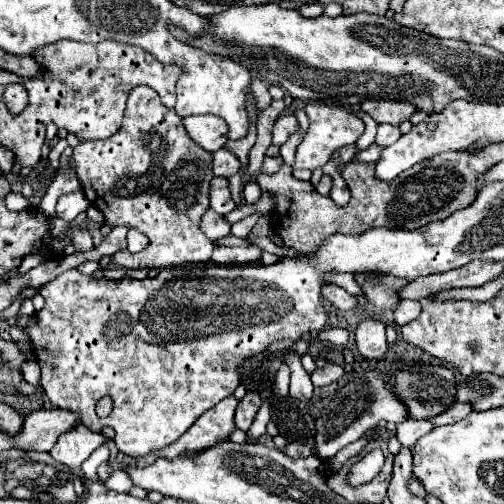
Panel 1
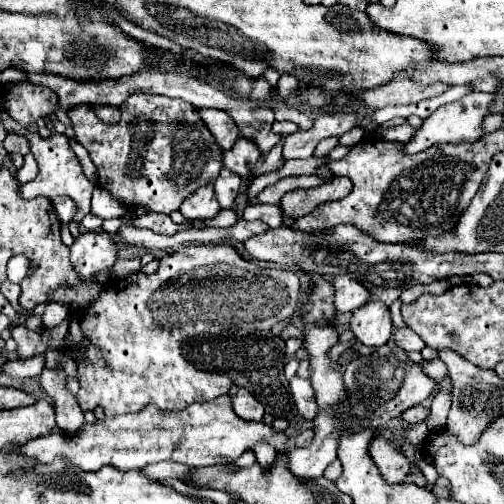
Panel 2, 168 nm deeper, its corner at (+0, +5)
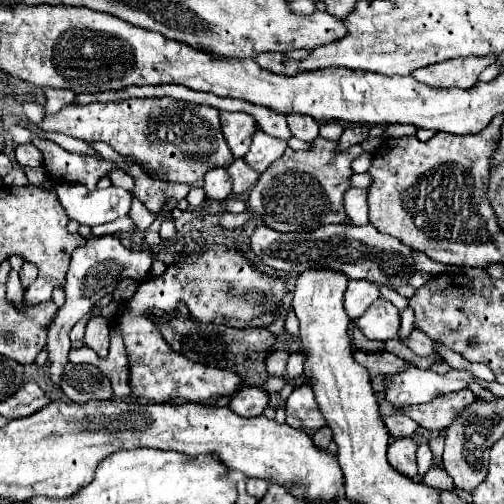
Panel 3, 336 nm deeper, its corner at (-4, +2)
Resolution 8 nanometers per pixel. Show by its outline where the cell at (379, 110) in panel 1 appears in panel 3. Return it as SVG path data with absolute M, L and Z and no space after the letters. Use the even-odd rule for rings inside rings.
M495 56L487 58L453 58L443 64L435 66L425 66L415 70L411 76L431 88L441 88L441 90L451 90L451 88L473 88L477 82L477 76L481 70L491 66Z

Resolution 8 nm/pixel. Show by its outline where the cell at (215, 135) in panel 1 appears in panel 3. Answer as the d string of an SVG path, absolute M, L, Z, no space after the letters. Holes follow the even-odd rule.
M221 112L221 130L223 136L233 152L235 158L243 158L247 154L253 132L255 132L255 118L245 112Z

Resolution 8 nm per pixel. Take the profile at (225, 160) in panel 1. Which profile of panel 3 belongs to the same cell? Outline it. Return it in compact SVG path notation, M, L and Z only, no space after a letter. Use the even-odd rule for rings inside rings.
M255 132L253 142L249 152L243 156L243 160L255 170L255 172L265 172L271 162L275 162L281 154L285 152L285 140L273 138L265 132Z

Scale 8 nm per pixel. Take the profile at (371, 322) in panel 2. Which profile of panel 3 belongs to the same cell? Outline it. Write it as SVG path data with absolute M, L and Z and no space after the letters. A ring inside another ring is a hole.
M377 298L367 312L355 320L355 326L369 340L391 340L399 334L399 310L385 298Z

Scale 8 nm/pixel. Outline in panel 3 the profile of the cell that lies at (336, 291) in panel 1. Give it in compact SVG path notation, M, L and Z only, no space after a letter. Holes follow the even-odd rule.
M351 282L345 290L345 312L351 320L359 318L375 300L379 298L379 288L371 282Z

